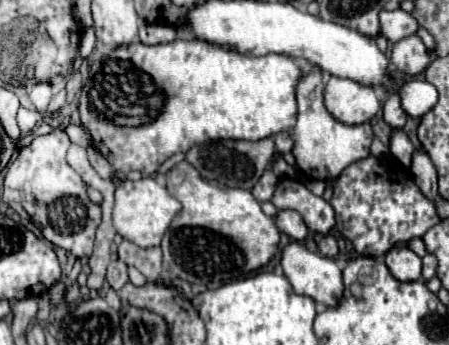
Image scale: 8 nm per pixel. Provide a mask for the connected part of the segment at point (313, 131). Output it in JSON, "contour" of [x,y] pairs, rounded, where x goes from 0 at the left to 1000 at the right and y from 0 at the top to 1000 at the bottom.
{"contour":[[[713,200],[677,217],[659,252],[659,293],[664,293],[664,351],[650,374],[655,403],[655,455],[668,496],[690,519],[748,519],[780,472],[811,461],[820,449],[820,414],[829,414],[829,368],[824,357],[802,362],[771,362],[744,345],[731,316],[722,310],[722,241]]]}

